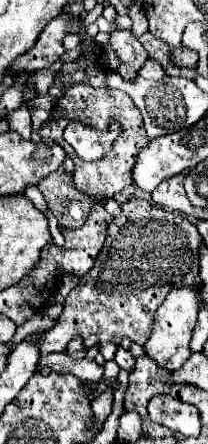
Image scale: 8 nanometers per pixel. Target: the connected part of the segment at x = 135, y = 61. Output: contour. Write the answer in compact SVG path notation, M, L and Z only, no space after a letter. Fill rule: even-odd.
M112 29L110 45L114 47L114 51L116 51L118 59L120 59L120 65L118 65L116 73L124 81L134 81L138 77L140 69L144 67L146 59L148 59L146 49L132 35L132 31L118 31L118 29Z

